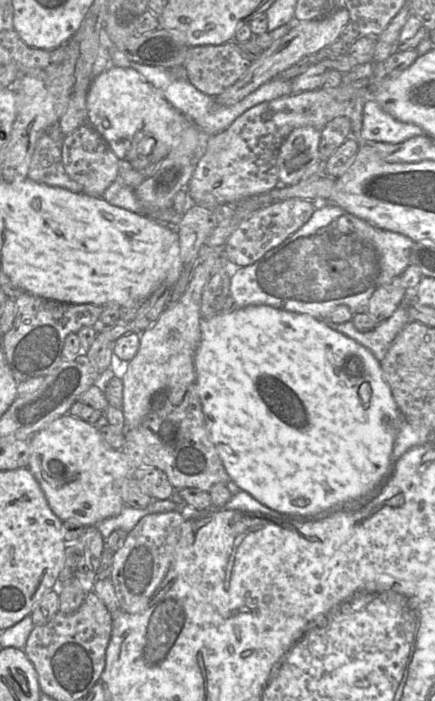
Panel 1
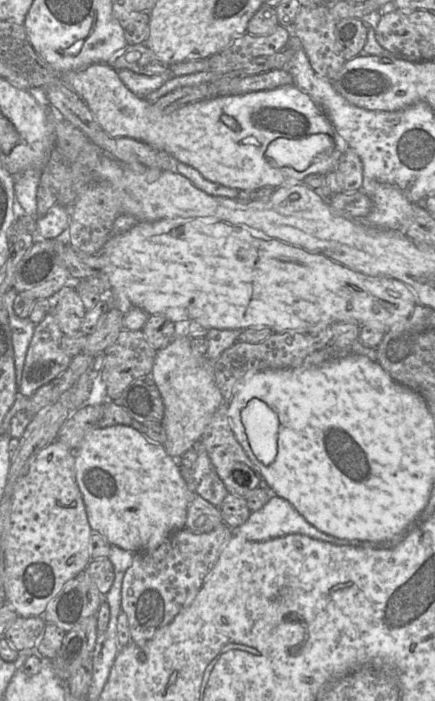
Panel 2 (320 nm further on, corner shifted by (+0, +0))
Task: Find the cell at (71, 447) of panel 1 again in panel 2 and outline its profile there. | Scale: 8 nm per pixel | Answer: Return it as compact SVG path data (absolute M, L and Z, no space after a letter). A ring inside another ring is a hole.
M127 425L95 427L82 440L75 453L76 482L83 496L89 525L107 538L111 545L140 552L161 545L172 533L185 528L190 488L177 459L167 454L163 444L149 440Z

